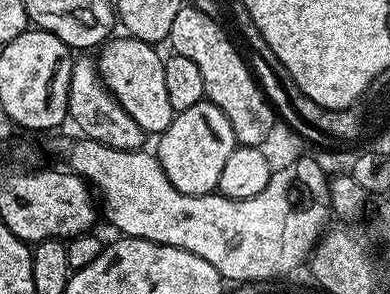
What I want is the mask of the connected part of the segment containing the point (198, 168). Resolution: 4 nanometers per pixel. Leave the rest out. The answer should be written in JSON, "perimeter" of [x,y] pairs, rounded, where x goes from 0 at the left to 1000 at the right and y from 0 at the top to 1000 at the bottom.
{"perimeter":[[[531,344],[487,357],[487,371],[474,378],[449,381],[441,422],[418,446],[408,473],[410,490],[395,500],[395,524],[426,602],[436,602],[436,629],[446,629],[456,656],[479,663],[546,660],[564,633],[569,571],[610,493],[600,439],[590,439],[590,412],[579,412],[579,384],[569,384],[559,357]]]}

